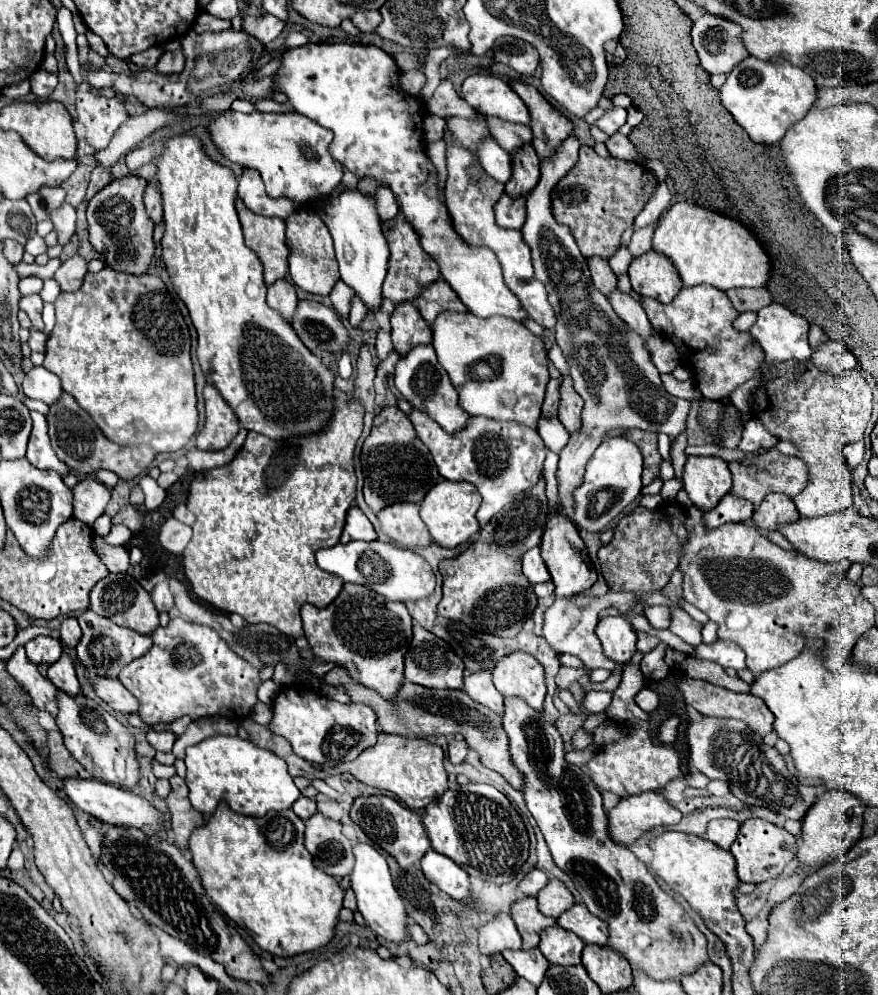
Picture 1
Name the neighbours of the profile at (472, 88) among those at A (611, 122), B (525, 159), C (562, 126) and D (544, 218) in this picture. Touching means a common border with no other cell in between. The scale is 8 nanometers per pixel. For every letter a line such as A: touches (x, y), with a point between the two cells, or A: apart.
A: apart
B: apart
C: touches (521, 100)
D: apart

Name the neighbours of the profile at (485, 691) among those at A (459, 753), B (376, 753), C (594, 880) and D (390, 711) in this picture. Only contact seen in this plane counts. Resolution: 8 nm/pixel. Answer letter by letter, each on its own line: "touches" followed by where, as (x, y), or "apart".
A: apart
B: apart
C: touches (503, 705)
D: touches (481, 703)

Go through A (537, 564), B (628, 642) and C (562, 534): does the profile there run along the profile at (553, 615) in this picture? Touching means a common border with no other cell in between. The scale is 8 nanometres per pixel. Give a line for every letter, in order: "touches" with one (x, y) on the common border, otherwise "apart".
A: apart
B: touches (601, 644)
C: touches (569, 597)

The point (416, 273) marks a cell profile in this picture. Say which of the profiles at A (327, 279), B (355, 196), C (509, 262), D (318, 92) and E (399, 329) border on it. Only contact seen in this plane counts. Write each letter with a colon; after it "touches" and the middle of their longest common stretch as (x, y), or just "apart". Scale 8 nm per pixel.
A: apart
B: touches (387, 261)
C: apart
D: touches (420, 244)
E: touches (404, 303)

